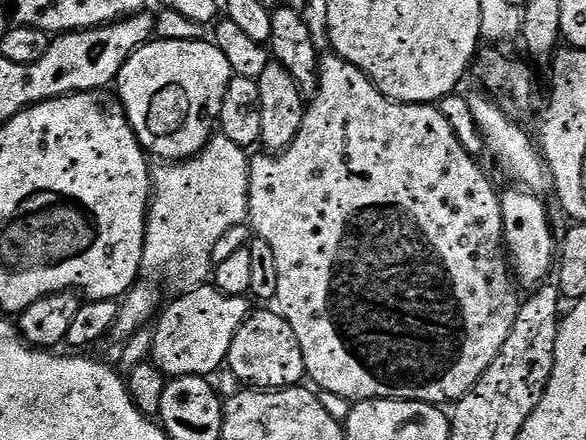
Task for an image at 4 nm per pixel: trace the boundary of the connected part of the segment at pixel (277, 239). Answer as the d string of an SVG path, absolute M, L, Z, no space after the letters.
M327 52L319 60L319 87L316 88L313 97L306 103L301 120L301 128L293 140L284 150L274 154L271 152L259 152L259 155L252 157L249 162L249 208L247 217L249 225L253 231L254 237L265 240L269 244L269 249L273 251L273 257L277 259L277 303L278 313L282 314L284 320L293 328L293 333L297 335L297 344L301 344L301 356L305 356L305 368L307 369L307 378L315 381L314 385L318 387L324 395L336 394L339 398L348 398L348 403L364 402L374 398L395 398L399 402L430 402L432 404L454 404L460 398L464 398L481 380L485 368L497 360L497 352L501 352L501 347L505 344L505 339L509 332L513 332L513 320L517 320L519 308L521 305L521 294L517 289L516 279L513 277L513 271L509 265L509 255L503 245L503 204L500 191L491 187L491 182L487 179L487 174L478 166L476 155L471 154L461 144L461 140L453 132L449 120L443 115L442 109L435 104L412 104L409 102L394 102L392 98L385 97L380 90L375 87L361 68L349 64L340 54Z

